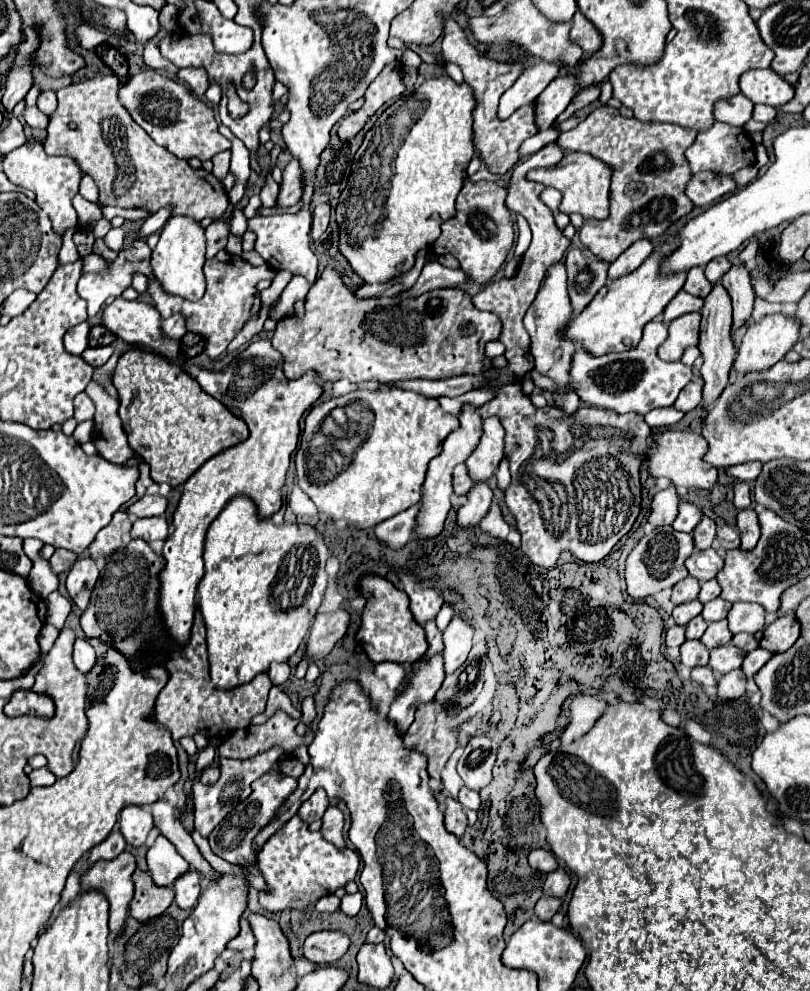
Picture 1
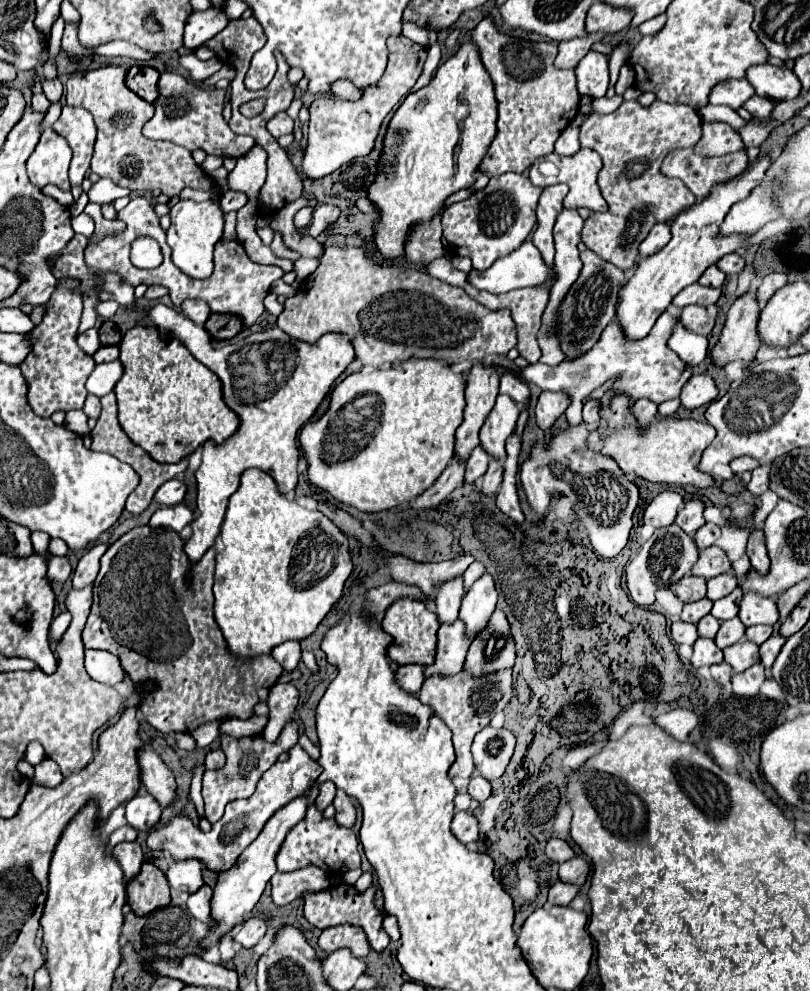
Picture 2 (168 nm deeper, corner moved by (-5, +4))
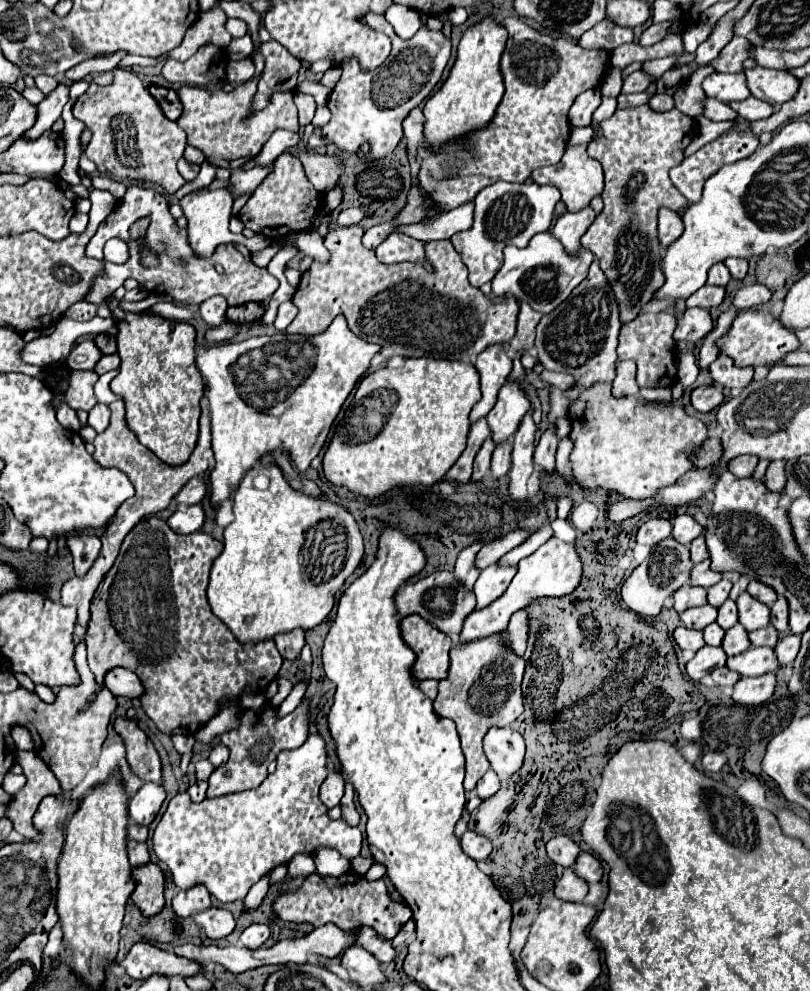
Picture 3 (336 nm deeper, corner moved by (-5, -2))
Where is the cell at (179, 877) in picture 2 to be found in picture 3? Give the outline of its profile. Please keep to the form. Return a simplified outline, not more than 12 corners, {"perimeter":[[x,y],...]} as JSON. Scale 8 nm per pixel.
{"perimeter":[[200,884],[178,890],[172,908],[182,918],[210,908]]}

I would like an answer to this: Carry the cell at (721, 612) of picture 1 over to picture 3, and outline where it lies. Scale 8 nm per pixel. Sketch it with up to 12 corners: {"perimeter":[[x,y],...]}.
{"perimeter":[[726,600],[718,608],[716,622],[728,630],[738,622],[734,600]]}

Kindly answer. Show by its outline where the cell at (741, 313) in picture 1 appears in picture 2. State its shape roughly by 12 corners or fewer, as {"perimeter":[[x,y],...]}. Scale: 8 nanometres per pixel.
{"perimeter":[[754,290],[734,300],[714,366],[754,362],[762,344],[760,308]]}

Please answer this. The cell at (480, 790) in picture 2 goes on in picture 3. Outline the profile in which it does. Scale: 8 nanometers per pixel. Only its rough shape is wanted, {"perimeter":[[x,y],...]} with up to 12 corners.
{"perimeter":[[492,770],[478,780],[474,794],[490,798],[500,788],[500,778]]}

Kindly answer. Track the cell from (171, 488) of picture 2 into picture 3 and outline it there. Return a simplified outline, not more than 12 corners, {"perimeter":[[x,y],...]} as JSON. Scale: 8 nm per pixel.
{"perimeter":[[192,478],[176,494],[180,506],[198,504],[206,494],[206,484]]}

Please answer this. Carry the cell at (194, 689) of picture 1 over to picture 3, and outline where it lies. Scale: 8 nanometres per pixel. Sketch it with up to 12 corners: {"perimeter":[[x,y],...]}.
{"perimeter":[[144,518],[92,598],[88,664],[168,736],[282,666],[206,588],[222,542]]}

